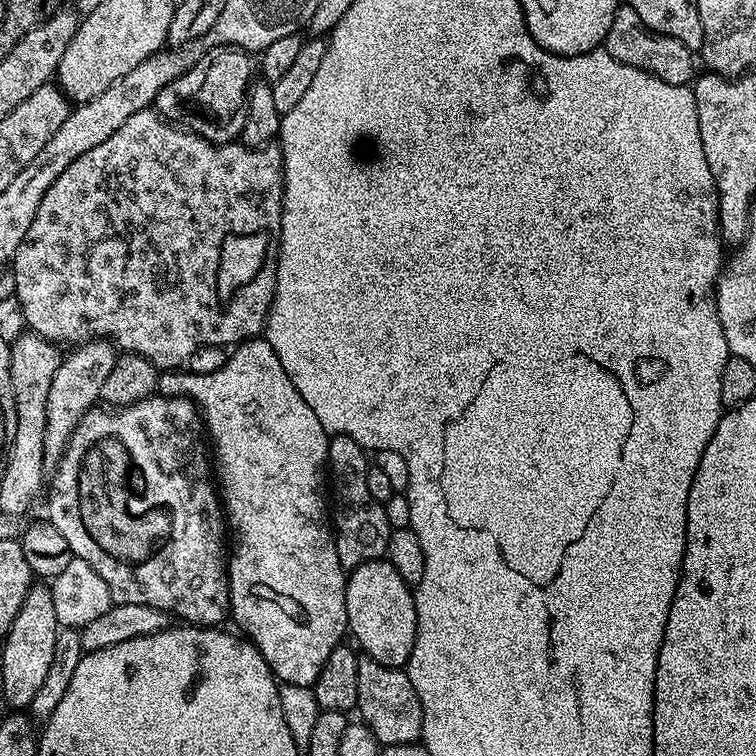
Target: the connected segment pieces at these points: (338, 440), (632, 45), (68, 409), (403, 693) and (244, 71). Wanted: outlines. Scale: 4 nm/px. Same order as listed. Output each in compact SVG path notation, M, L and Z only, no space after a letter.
M333 435L329 439L326 480L330 485L330 504L334 509L335 523L338 525L340 565L346 570L381 559L387 553L388 539L393 529L388 525L384 505L370 498L370 489L366 486L369 467L369 453L358 442L354 442L354 438Z
M627 2L621 3L614 14L614 22L610 22L610 30L602 45L603 51L612 55L615 60L626 66L634 66L638 70L656 76L662 82L671 84L688 84L693 79L693 49L687 48L678 38L670 38L666 34L658 34L638 18L638 14Z
M97 338L81 343L71 349L72 353L65 355L60 361L60 369L54 374L54 382L50 386L50 398L46 402L46 446L44 447L44 467L45 469L55 469L60 462L60 455L64 453L64 447L68 444L68 439L76 429L76 423L80 417L88 411L89 407L97 403L102 386L106 378L110 378L110 370L114 370L114 362L118 355L113 341L108 338Z
M358 655L359 719L374 734L381 746L389 744L414 744L422 736L422 706L410 682L407 671L379 664L374 658Z
M212 46L189 63L188 69L158 90L155 111L165 120L203 136L214 144L239 141L248 113L248 90L253 83L254 60L243 48Z

